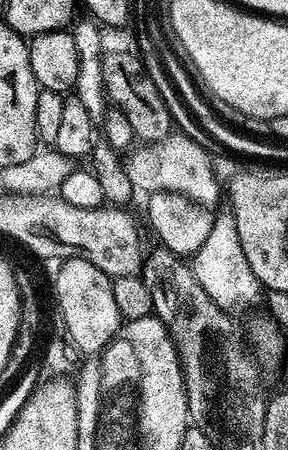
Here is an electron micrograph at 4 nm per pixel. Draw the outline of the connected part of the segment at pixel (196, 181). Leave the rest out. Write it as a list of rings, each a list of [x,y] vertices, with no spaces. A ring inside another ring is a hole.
[[[172,131],[160,141],[142,143],[137,147],[138,150],[135,148],[129,154],[130,158],[125,158],[124,164],[128,179],[139,194],[179,193],[208,210],[213,210],[221,197],[223,200],[224,189],[214,174],[212,153],[186,133]]]

